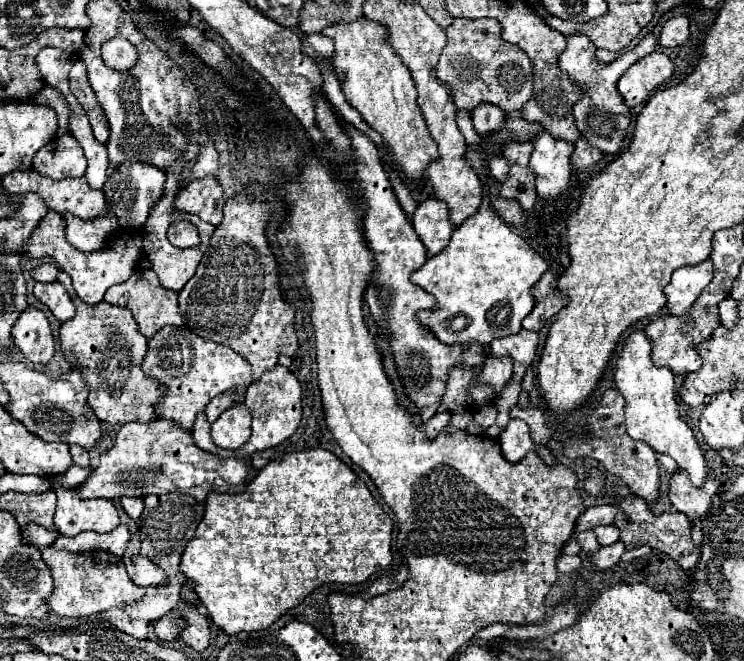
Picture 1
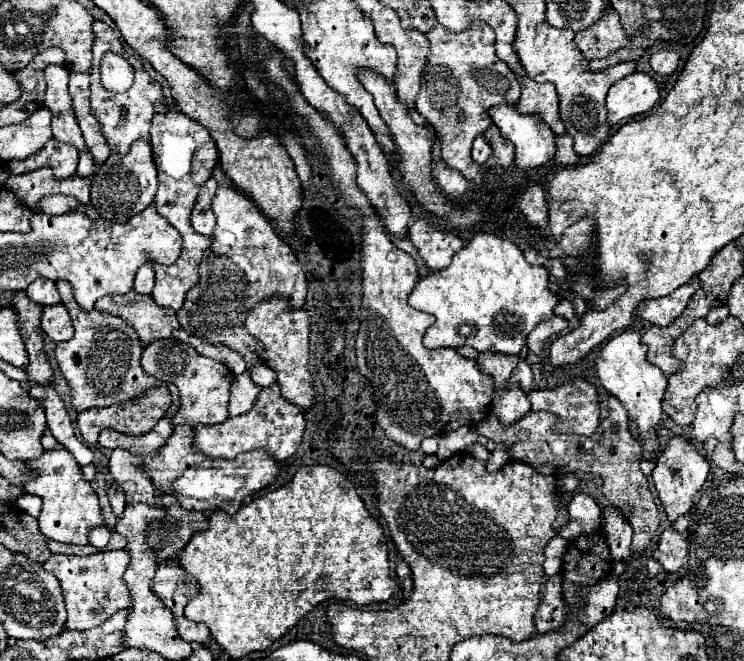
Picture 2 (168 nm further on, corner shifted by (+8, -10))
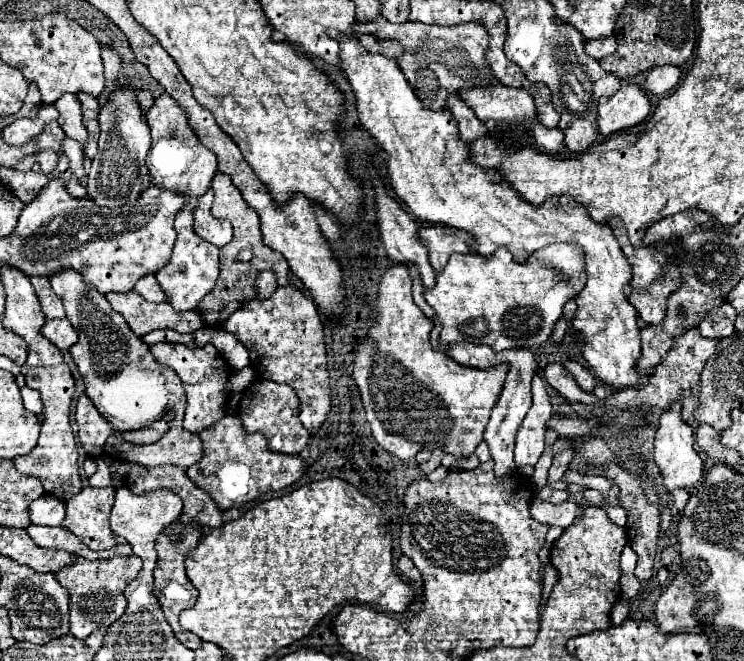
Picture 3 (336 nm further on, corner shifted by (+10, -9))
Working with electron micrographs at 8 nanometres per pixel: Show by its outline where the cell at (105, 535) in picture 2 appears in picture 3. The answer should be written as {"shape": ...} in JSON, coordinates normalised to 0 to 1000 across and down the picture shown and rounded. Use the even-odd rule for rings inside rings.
{"shape":[[[113,740],[89,758],[89,782],[83,797],[94,800],[110,821],[126,834],[151,831],[159,825],[148,803],[148,773],[153,758],[134,758],[134,752],[113,752]]]}

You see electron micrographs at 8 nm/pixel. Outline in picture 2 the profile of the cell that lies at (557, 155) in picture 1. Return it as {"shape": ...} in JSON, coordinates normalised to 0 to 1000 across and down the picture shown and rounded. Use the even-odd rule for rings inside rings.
{"shape":[[[685,157],[659,166],[672,203],[694,221],[694,254],[710,260],[739,248],[747,236],[747,203],[720,175],[702,175]]]}

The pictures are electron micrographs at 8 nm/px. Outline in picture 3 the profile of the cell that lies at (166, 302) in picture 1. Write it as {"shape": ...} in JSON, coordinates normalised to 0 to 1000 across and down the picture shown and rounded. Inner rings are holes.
{"shape":[[[183,440],[175,443],[145,443],[145,458],[156,474],[161,474],[175,498],[194,510],[210,498],[234,498],[239,504],[261,504],[274,498],[272,480],[266,470],[234,470],[228,458],[202,458],[188,449]]]}

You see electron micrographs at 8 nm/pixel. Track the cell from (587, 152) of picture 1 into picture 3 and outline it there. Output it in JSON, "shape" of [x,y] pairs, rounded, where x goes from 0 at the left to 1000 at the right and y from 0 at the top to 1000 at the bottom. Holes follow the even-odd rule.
{"shape":[[[723,183],[718,186],[718,192],[712,192],[712,198],[720,219],[734,231],[753,231],[753,225],[758,222],[758,204],[750,192],[734,192]]]}

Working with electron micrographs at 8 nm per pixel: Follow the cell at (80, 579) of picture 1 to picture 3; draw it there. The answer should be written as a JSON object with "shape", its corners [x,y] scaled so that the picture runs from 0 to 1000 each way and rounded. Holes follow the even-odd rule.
{"shape":[[[183,840],[175,843],[151,843],[142,849],[118,849],[105,843],[99,855],[86,858],[75,867],[75,876],[83,888],[94,894],[94,958],[105,967],[116,967],[129,952],[148,949],[169,921],[167,891],[191,861],[191,846]]]}

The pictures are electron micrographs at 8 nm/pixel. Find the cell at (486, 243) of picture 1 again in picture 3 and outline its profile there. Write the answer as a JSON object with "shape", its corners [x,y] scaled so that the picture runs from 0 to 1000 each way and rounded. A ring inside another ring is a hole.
{"shape":[[[672,374],[659,392],[648,389],[642,383],[610,383],[597,404],[597,410],[589,413],[586,431],[581,437],[570,440],[570,452],[575,461],[583,464],[591,489],[591,519],[613,519],[613,516],[632,516],[637,522],[648,519],[661,525],[661,531],[677,531],[677,528],[720,528],[728,519],[737,516],[737,510],[745,501],[747,486],[755,480],[755,464],[761,455],[772,452],[785,428],[785,380],[782,377],[766,377],[766,389],[758,395],[758,413],[747,416],[742,407],[734,404],[718,404],[712,398],[694,398],[684,380]]]}

